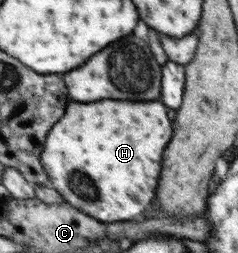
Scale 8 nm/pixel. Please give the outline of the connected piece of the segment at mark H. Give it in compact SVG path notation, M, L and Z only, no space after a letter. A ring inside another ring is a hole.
M100 100L92 104L68 104L68 112L50 127L46 133L39 156L41 167L51 182L50 187L60 194L63 201L76 210L100 220L100 222L122 222L138 216L150 206L154 196L160 154L170 140L170 120L166 106L160 102L128 102L128 100Z

